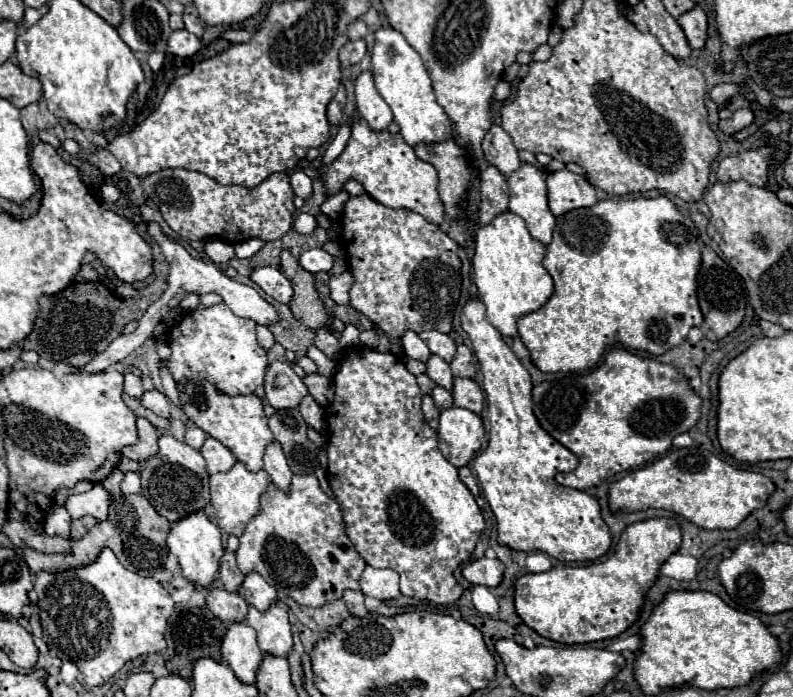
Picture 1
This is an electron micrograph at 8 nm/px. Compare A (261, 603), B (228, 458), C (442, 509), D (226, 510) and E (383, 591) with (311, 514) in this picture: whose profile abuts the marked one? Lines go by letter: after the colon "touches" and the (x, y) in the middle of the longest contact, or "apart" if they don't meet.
A: touches (265, 581)
B: apart
C: touches (347, 534)
D: touches (259, 512)
E: touches (360, 575)

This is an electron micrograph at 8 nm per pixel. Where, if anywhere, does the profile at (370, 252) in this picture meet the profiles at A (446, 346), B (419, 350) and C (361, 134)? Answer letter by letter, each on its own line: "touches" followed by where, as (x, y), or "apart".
A: touches (434, 329)
B: touches (407, 330)
C: touches (401, 207)

